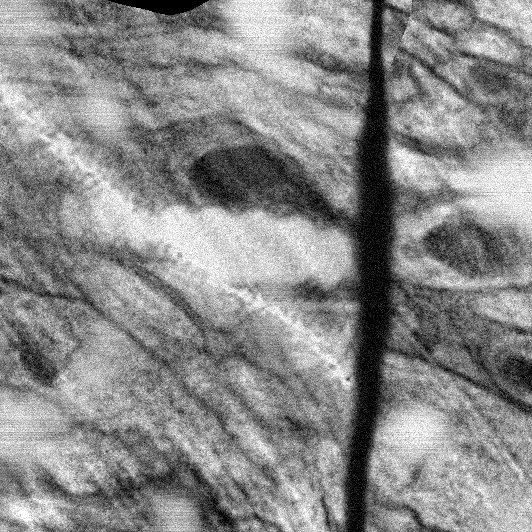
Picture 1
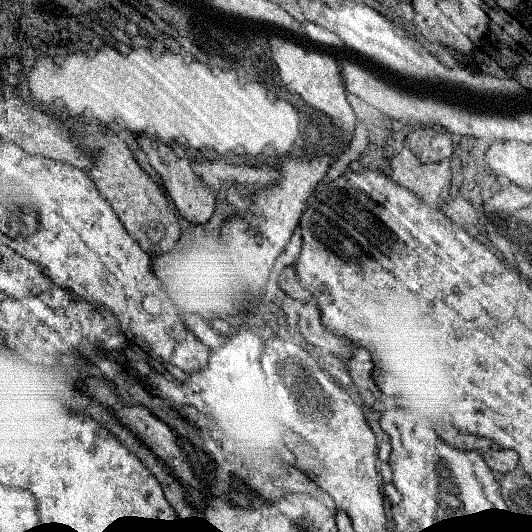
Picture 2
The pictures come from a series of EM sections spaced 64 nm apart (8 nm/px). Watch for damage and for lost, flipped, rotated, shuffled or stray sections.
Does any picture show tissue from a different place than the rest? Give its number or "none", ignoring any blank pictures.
none

